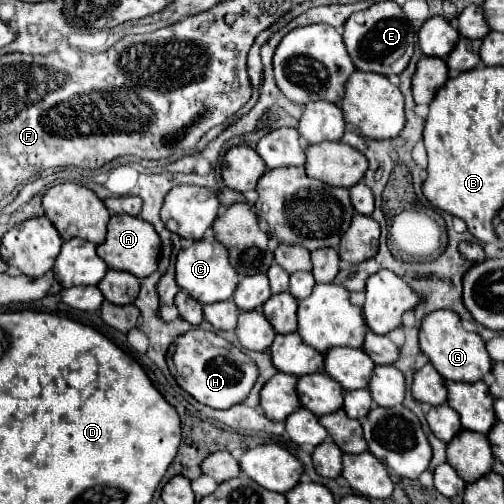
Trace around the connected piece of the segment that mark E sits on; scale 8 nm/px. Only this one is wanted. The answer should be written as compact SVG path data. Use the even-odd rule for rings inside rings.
M380 1L348 17L348 21L344 23L344 43L356 69L390 75L392 63L402 59L406 53L410 59L414 49L414 29L394 1Z

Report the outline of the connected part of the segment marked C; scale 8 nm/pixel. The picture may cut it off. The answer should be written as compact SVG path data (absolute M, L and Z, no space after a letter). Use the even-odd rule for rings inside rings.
M208 231L202 239L194 241L188 249L182 249L176 257L176 285L186 291L192 299L198 303L218 303L228 301L234 295L234 289L238 285L238 273L228 261L228 251L214 239L214 235Z

